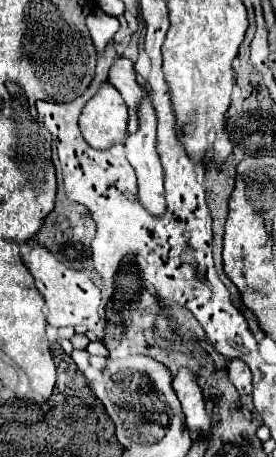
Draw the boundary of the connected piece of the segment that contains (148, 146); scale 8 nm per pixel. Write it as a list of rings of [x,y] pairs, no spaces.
[[[145,93],[145,97],[137,105],[137,117],[139,117],[139,129],[125,141],[125,153],[129,163],[133,165],[139,181],[139,201],[141,205],[151,211],[153,215],[161,215],[165,211],[165,197],[163,197],[163,169],[159,163],[159,155],[155,149],[157,143],[157,119],[155,119],[155,109],[151,103],[151,95]]]

